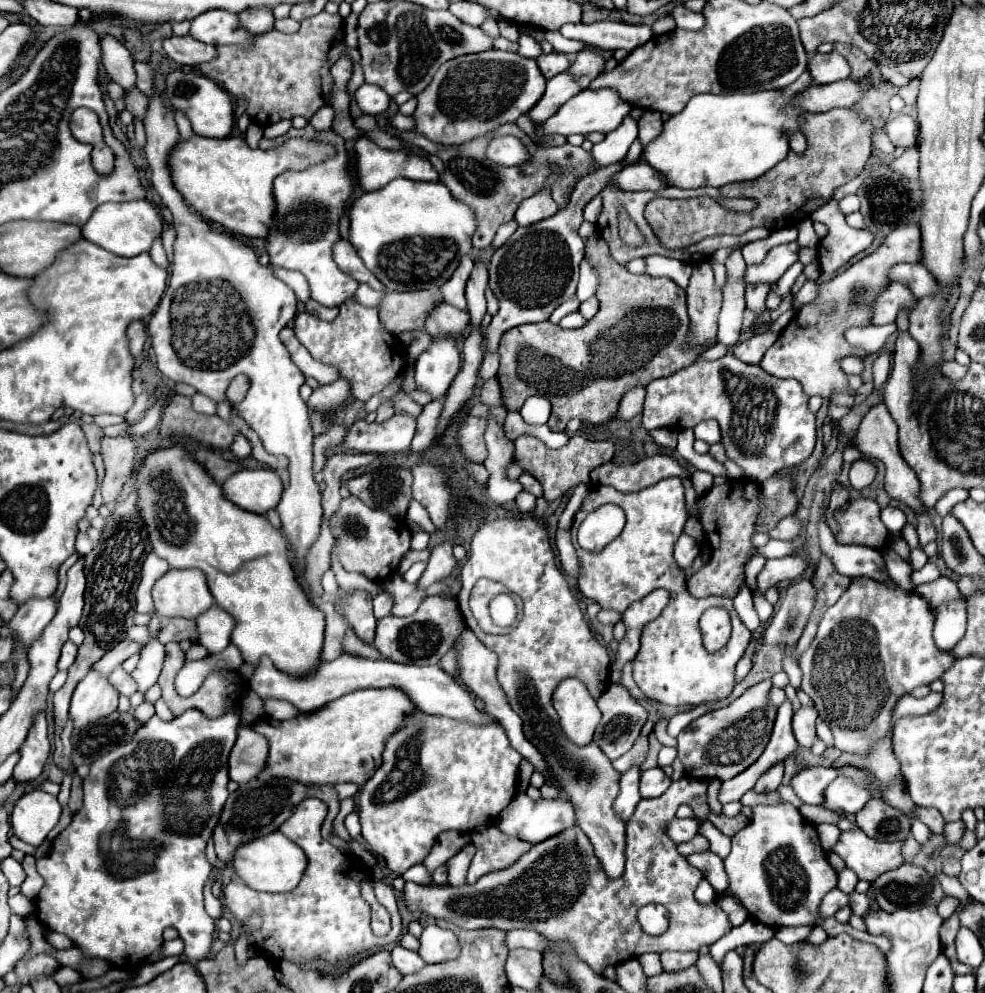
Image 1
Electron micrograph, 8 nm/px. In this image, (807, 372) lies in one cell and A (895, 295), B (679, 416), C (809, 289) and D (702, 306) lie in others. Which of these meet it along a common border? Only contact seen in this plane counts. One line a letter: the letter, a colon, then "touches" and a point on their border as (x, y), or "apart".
A: touches (876, 299)
B: touches (784, 378)
C: touches (813, 299)
D: apart

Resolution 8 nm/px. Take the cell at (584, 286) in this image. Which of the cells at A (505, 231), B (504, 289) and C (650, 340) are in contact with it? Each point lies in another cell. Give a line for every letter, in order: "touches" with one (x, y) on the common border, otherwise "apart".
A: apart
B: touches (578, 275)
C: touches (596, 271)

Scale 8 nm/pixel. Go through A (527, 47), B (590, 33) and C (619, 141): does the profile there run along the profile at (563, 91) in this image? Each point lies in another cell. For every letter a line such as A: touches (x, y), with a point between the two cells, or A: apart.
A: apart
B: apart
C: apart

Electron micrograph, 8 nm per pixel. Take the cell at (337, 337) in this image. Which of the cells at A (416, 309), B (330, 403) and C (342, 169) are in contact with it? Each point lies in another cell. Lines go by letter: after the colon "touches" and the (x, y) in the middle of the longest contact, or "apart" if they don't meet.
A: touches (383, 327)
B: touches (350, 385)
C: touches (344, 300)

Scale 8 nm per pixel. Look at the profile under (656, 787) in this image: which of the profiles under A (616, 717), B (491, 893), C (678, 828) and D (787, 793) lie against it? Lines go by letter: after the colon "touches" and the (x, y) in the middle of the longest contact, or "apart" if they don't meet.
A: apart
B: touches (660, 794)
C: apart
D: apart

